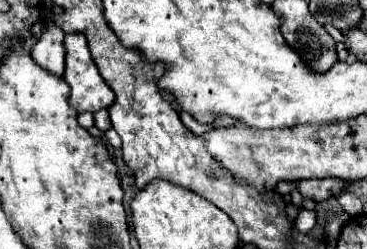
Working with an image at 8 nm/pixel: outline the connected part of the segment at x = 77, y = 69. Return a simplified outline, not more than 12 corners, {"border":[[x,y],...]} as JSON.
{"border":[[81,33],[65,35],[65,73],[77,113],[107,109],[115,93]]}

